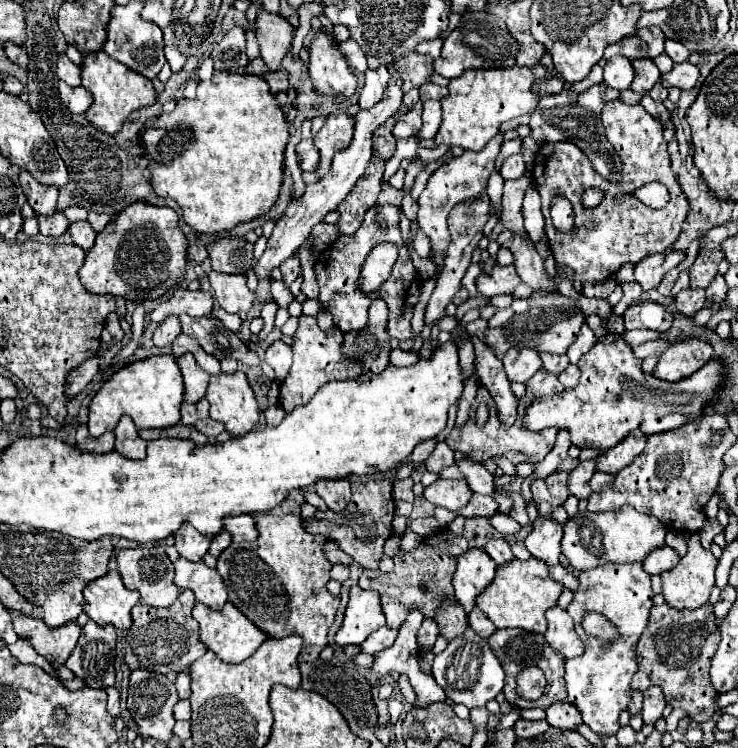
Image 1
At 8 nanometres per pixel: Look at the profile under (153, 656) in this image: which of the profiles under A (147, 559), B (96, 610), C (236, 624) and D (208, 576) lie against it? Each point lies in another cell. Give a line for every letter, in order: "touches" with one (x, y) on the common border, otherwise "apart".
A: touches (160, 607)
B: touches (131, 617)
C: touches (198, 627)
D: touches (192, 591)

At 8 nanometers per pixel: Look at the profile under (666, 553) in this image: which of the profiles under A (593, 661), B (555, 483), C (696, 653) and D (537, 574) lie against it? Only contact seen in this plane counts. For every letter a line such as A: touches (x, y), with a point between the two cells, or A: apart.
A: touches (645, 570)
B: apart
C: apart
D: apart

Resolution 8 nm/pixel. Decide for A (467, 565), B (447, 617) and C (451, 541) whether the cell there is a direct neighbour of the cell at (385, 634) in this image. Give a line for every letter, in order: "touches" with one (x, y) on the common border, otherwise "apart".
A: apart
B: apart
C: touches (390, 626)

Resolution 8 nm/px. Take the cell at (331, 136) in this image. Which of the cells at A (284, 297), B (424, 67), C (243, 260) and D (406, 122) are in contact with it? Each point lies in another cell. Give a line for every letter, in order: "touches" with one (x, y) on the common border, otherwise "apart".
A: apart
B: apart
C: apart
D: apart

